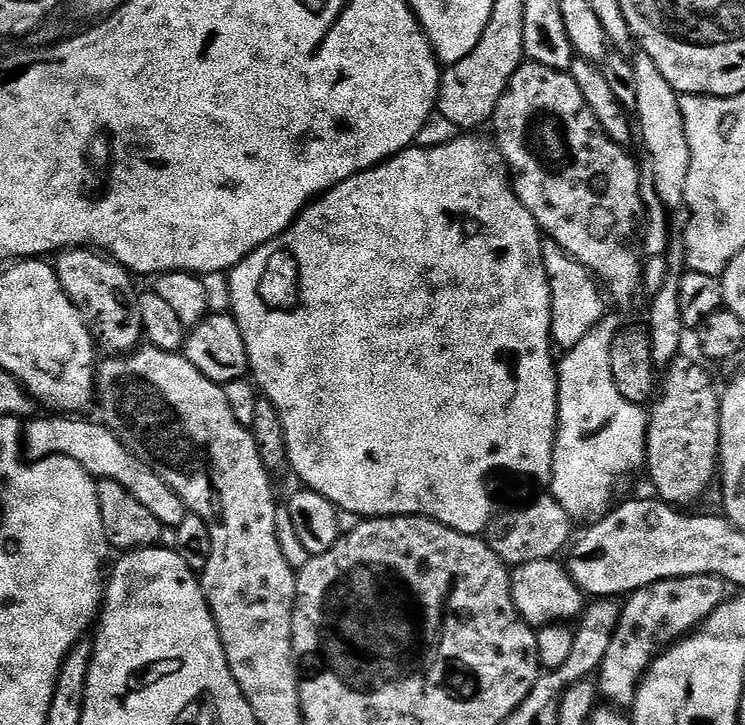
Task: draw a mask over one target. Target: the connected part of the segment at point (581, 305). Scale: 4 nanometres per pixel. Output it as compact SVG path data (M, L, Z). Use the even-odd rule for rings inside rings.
M545 239L542 258L546 266L546 278L550 282L552 343L557 349L567 350L578 346L578 342L582 342L582 338L586 338L586 334L594 330L598 321L604 319L606 296L596 277L573 256L568 256L562 250L562 246L558 246L558 242Z

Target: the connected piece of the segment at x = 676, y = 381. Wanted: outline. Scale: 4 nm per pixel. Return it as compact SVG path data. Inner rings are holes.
M681 354L667 365L662 372L662 383L659 385L659 395L651 401L650 411L648 412L648 437L646 438L646 473L652 479L652 488L657 497L663 500L666 504L673 506L685 506L684 504L692 504L695 500L700 500L708 492L708 487L713 487L714 481L718 476L718 469L720 467L720 398L721 393L716 392L716 384L712 381L712 376L703 368L705 365L699 359L691 360L687 354Z

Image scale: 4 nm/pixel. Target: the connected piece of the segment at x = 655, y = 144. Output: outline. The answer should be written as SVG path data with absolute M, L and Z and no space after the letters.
M643 54L637 55L637 57L632 60L638 85L634 124L638 129L639 139L640 136L644 139L644 152L648 155L646 166L653 172L655 189L660 196L682 198L686 192L686 178L688 177L692 159L690 158L690 142L686 138L686 122L680 109L681 93L676 92L674 86L670 86L670 82L666 82L666 78L662 78L662 70L658 70L658 66L654 66L654 58Z

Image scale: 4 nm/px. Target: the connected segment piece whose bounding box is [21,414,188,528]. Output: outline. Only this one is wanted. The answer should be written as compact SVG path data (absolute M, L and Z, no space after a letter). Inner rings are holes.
M62 414L46 415L44 418L33 417L23 425L22 454L29 463L54 456L70 457L83 466L93 479L110 480L125 486L164 526L176 528L181 524L188 514L182 500L174 494L168 483L163 482L152 468L125 447L102 422L80 420L84 418L71 418Z

